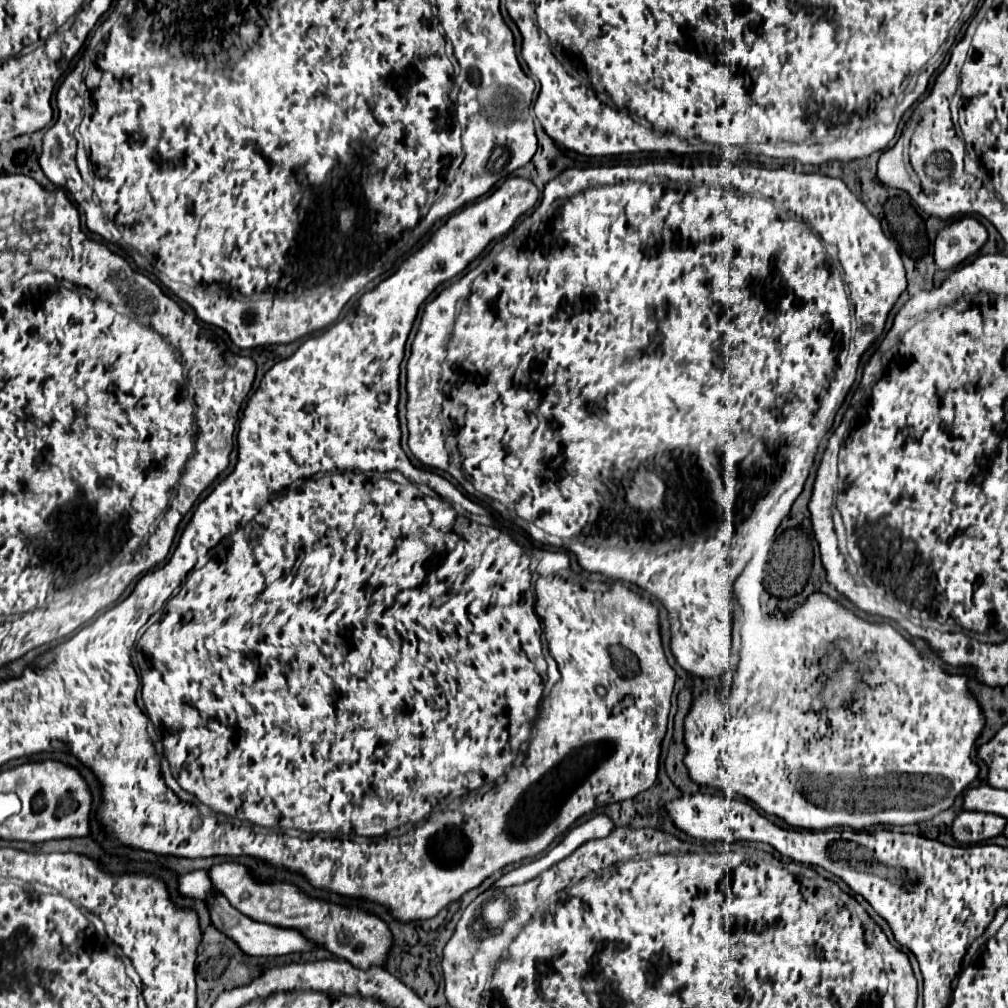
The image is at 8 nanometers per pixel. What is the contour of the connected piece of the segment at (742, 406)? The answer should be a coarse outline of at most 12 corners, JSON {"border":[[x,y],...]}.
{"border":[[568,168],[426,304],[424,466],[732,584],[904,290],[840,178]]}

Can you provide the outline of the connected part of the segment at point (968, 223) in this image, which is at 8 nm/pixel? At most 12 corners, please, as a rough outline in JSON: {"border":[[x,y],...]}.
{"border":[[972,216],[936,234],[934,262],[954,270],[988,238]]}

